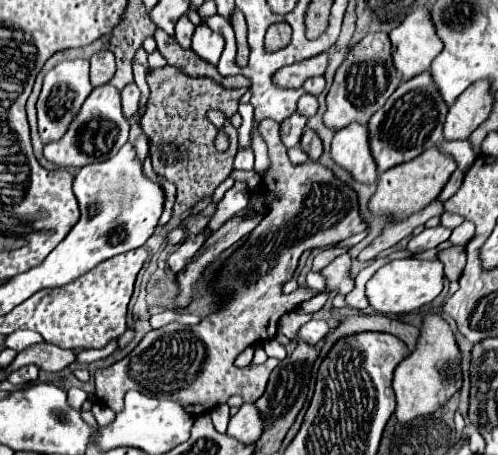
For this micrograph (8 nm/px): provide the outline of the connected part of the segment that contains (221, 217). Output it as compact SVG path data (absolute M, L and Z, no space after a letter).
M235 183L225 193L225 197L217 203L217 211L213 213L207 227L203 229L203 235L209 237L211 233L215 233L225 221L235 217L239 211L245 211L247 205L249 205L249 189L247 189L247 185L245 183Z

